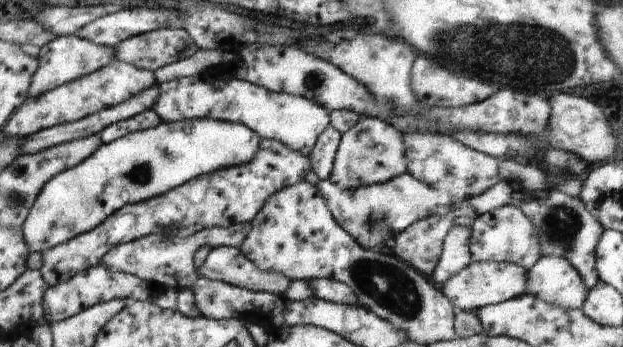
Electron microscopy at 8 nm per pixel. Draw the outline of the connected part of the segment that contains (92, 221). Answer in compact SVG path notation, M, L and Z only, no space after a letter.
M214 119L162 121L157 127L134 131L112 143L102 143L77 167L62 171L45 186L23 228L32 253L45 253L75 236L85 234L100 226L122 207L152 199L190 178L216 172L228 167L248 164L260 150L261 137L242 123L229 123Z

